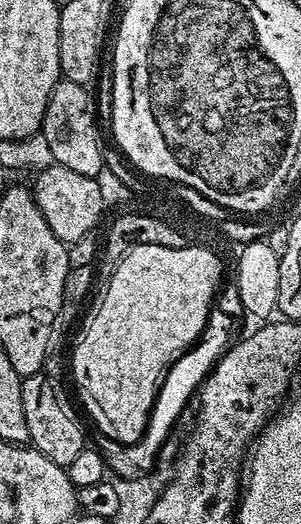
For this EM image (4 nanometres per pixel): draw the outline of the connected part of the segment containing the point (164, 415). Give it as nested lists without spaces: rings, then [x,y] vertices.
[[[218,310],[209,313],[208,322],[200,339],[192,349],[184,353],[171,366],[166,380],[163,381],[162,388],[159,390],[159,396],[156,397],[155,406],[148,419],[148,426],[141,438],[146,441],[146,444],[150,444],[150,446],[162,446],[164,443],[158,440],[158,438],[166,441],[169,435],[173,433],[182,410],[195,397],[197,390],[203,385],[205,378],[208,377],[221,355],[228,348],[231,341],[229,339],[231,332],[232,320],[228,313],[218,312]]]

